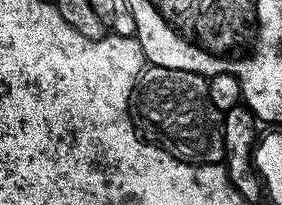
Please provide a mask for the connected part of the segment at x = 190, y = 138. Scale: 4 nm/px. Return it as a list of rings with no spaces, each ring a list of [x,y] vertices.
[[[145,67],[130,101],[132,123],[143,139],[185,164],[219,164],[224,159],[224,121],[208,97],[205,77],[190,70]]]

